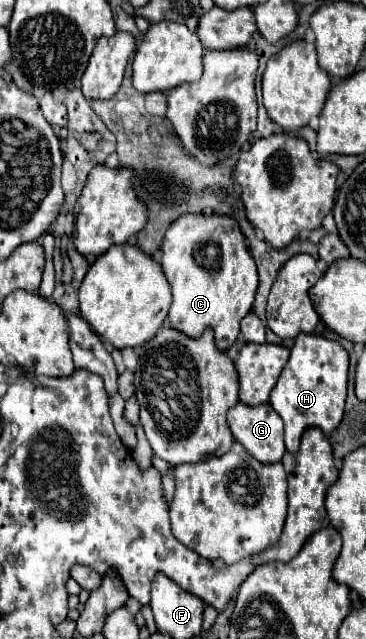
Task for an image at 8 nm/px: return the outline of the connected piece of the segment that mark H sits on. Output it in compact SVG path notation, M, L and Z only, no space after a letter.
M300 333L290 351L290 359L280 373L280 379L270 395L272 409L284 421L286 451L296 453L302 433L308 427L318 427L324 435L330 435L344 413L348 383L348 353L336 341L328 341L318 335Z

